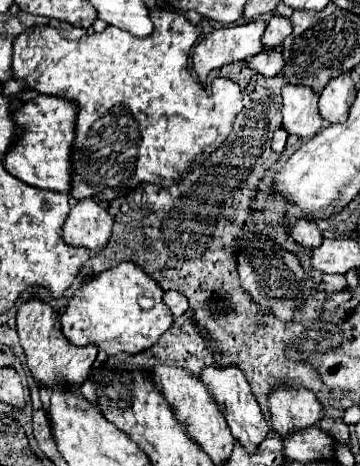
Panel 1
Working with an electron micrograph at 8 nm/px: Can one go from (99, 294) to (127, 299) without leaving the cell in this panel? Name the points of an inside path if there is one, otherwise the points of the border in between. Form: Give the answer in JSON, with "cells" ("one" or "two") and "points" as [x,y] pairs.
{"cells":"one","points":[[114,303]]}

